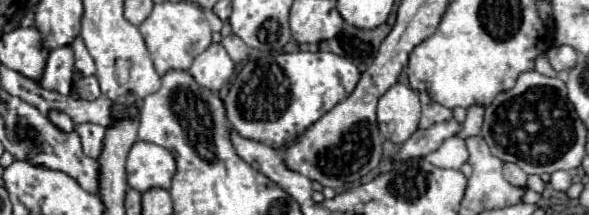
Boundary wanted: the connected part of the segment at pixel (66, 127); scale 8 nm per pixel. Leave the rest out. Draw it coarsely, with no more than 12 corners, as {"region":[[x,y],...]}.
{"region":[[50,112],[48,118],[64,132],[74,130],[74,122],[64,112]]}

